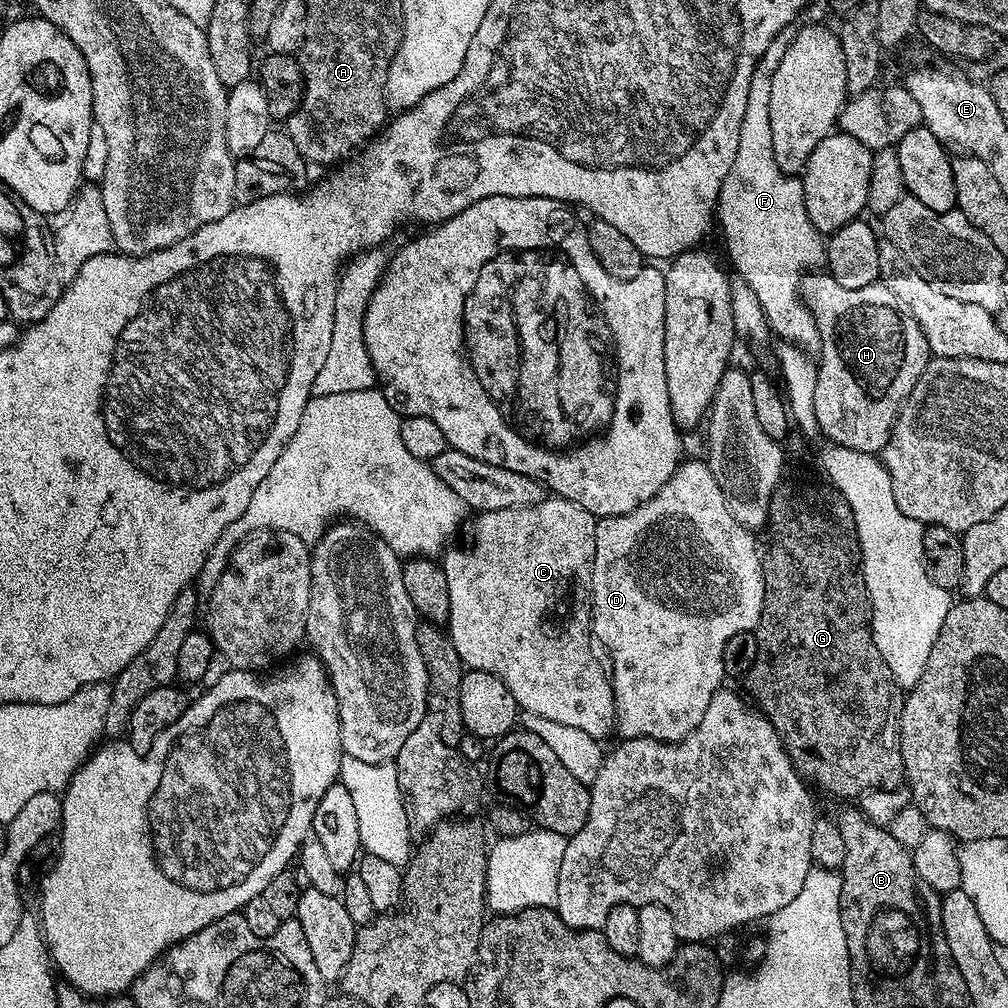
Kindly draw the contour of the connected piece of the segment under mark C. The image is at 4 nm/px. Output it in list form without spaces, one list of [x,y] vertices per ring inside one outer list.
[[[546,498],[541,504],[531,504],[529,508],[507,508],[482,512],[475,517],[476,525],[472,528],[472,548],[445,547],[442,552],[442,567],[446,574],[446,590],[450,592],[450,614],[446,631],[452,637],[454,650],[458,650],[460,661],[469,669],[478,672],[495,672],[506,682],[510,694],[514,694],[517,709],[529,716],[550,718],[550,722],[562,722],[562,726],[574,726],[574,730],[586,730],[590,738],[603,741],[604,735],[614,728],[616,703],[612,693],[612,682],[607,671],[600,669],[596,656],[592,653],[594,640],[590,635],[590,588],[586,583],[592,578],[592,563],[596,553],[597,517],[578,506],[573,500]]]

